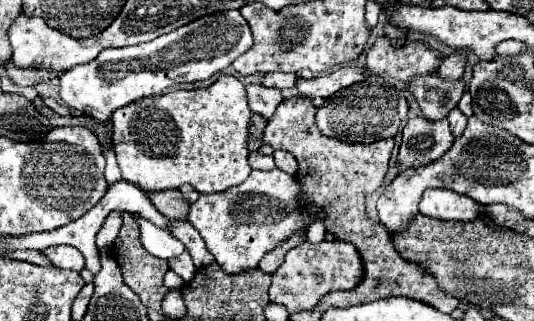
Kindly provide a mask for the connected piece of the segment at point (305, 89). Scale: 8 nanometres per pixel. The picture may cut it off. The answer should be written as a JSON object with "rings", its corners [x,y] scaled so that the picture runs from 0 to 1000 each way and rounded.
{"rings":[[[640,206],[618,231],[603,231],[596,243],[558,243],[554,274],[562,287],[566,305],[577,305],[588,318],[592,336],[599,336],[622,293],[629,293],[633,280],[659,268],[667,255],[678,255],[682,243],[689,243],[689,218],[670,212],[670,206]]]}

